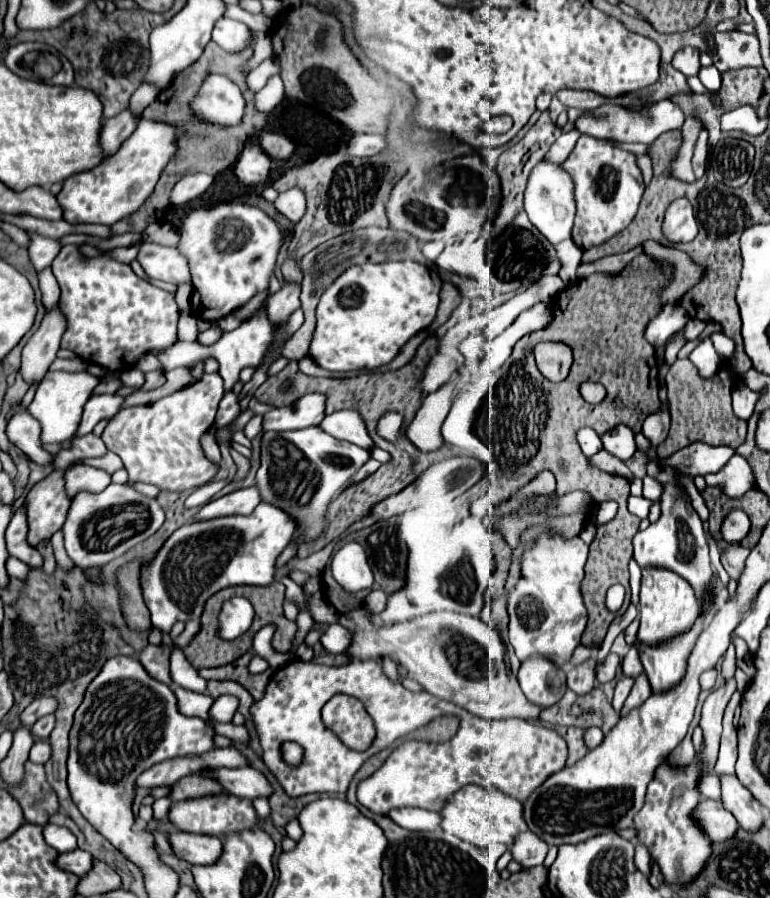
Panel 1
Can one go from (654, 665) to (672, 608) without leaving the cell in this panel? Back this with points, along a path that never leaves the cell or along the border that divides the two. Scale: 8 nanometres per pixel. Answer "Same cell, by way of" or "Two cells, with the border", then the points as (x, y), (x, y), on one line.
Two cells, with the border (638, 645), (657, 646), (657, 644), (668, 643), (668, 641), (676, 639), (677, 636), (685, 635), (685, 632), (688, 632), (695, 625), (699, 616)

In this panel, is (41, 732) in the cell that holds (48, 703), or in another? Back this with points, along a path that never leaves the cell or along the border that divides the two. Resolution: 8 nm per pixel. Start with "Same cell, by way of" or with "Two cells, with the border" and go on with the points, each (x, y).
Two cells, with the border (30, 727), (32, 727), (35, 724), (35, 722), (37, 722), (37, 720), (39, 720), (41, 717), (54, 713)

